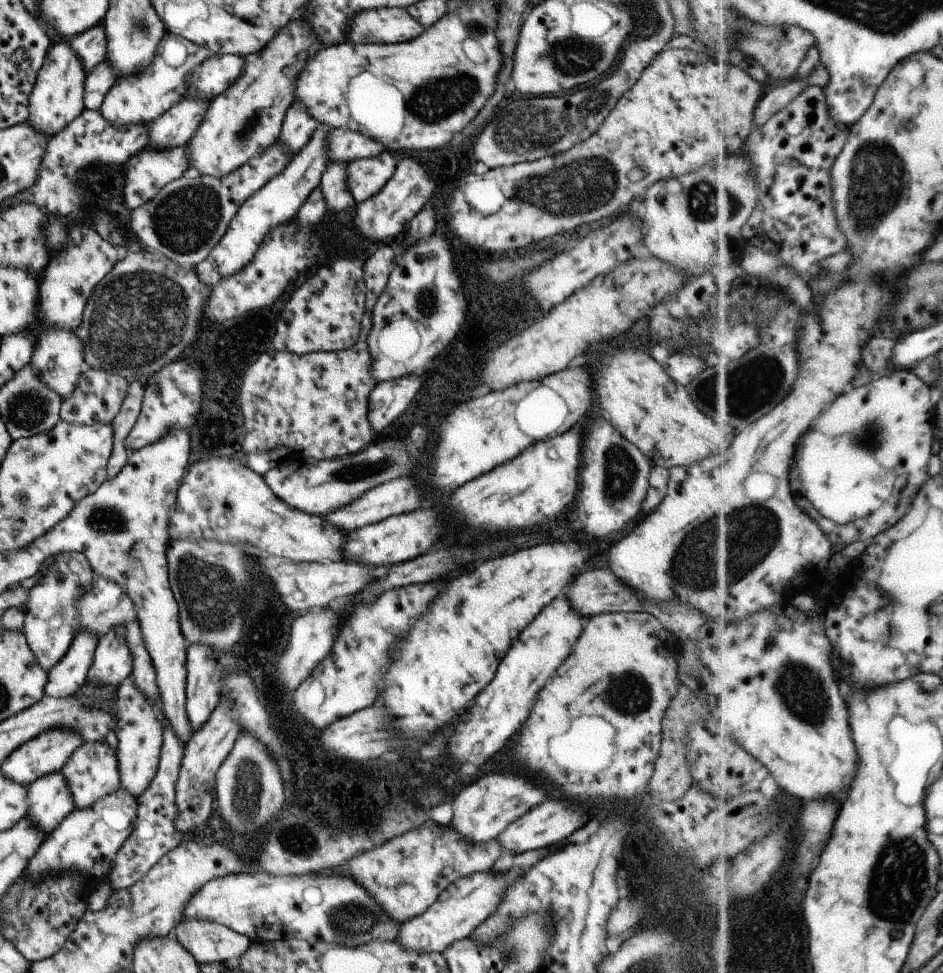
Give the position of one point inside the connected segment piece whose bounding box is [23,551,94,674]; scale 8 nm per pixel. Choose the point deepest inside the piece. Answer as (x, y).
(50, 625)

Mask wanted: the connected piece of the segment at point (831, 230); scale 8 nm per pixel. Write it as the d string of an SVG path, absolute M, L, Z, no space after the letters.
M812 86L803 91L786 109L776 114L768 124L756 127L756 132L748 142L748 156L754 160L760 184L760 204L754 212L746 232L768 232L758 234L750 240L750 246L774 252L785 264L792 266L796 272L814 270L835 254L851 250L849 236L842 231L841 222L836 214L833 169L838 158L845 151L852 128L838 123L831 118L825 88Z

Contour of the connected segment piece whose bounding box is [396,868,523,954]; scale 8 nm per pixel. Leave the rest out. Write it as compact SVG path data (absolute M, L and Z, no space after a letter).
M517 868L502 875L488 873L472 874L454 882L444 894L440 894L438 902L430 906L422 916L418 916L399 926L396 942L404 949L416 952L442 952L458 940L467 938L486 919L497 910L503 900L507 886L521 877L523 872Z

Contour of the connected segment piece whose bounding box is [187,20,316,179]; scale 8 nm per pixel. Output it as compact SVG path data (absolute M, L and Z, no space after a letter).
M292 20L288 26L290 28L284 28L282 34L278 34L278 38L274 38L274 42L270 42L270 46L266 46L266 50L246 57L244 72L237 82L209 102L209 108L206 110L200 126L187 143L188 172L222 179L278 142L284 118L290 106L295 102L294 88L292 88L295 86L294 80L300 74L300 70L304 68L306 58L310 56L308 48L312 44L316 44L316 38L310 34L310 30L306 26L302 26L302 22Z

